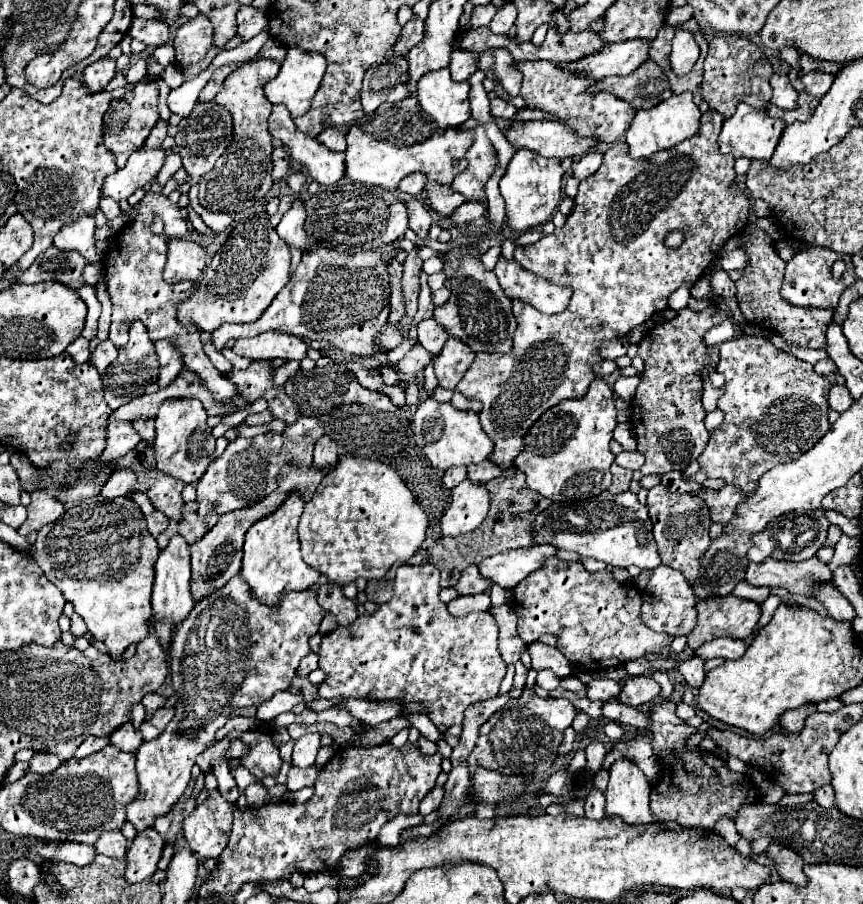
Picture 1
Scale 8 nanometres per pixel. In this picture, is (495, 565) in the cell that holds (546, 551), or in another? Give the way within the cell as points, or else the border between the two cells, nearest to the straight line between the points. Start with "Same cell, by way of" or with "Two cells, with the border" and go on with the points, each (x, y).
Same cell, by way of (494, 563)

